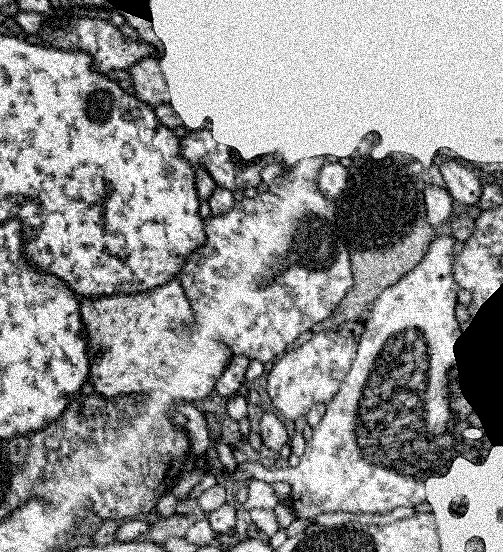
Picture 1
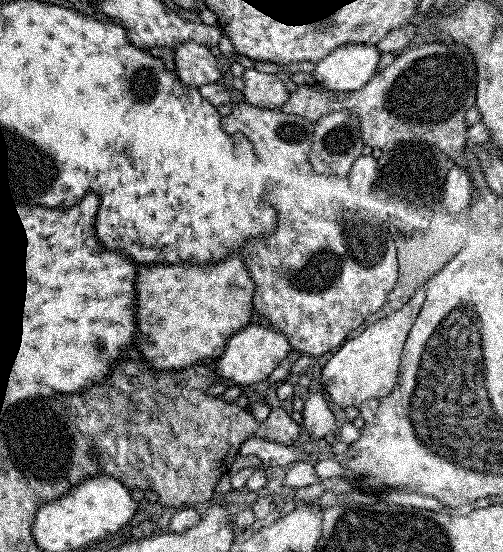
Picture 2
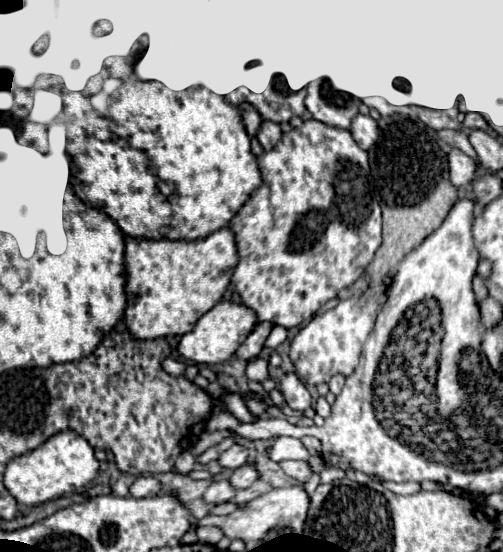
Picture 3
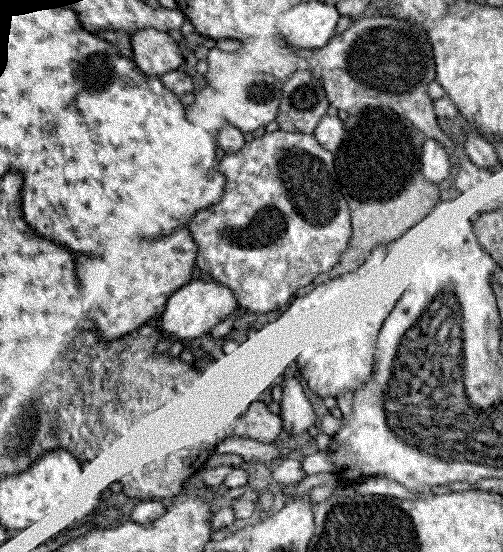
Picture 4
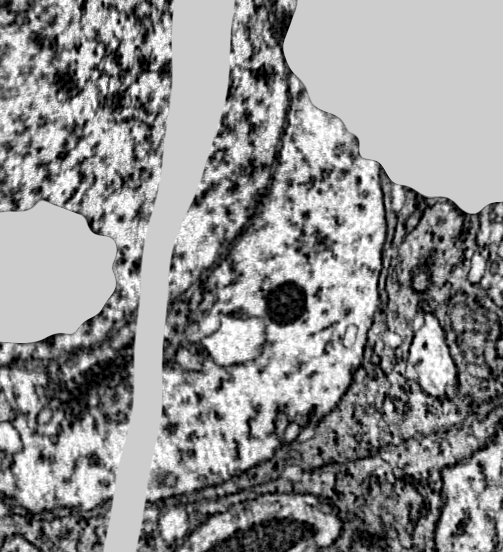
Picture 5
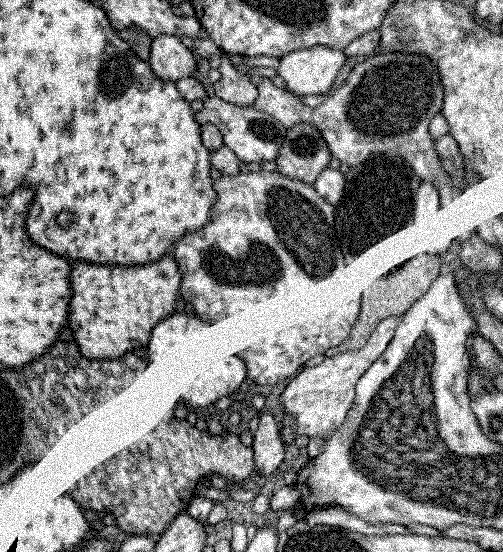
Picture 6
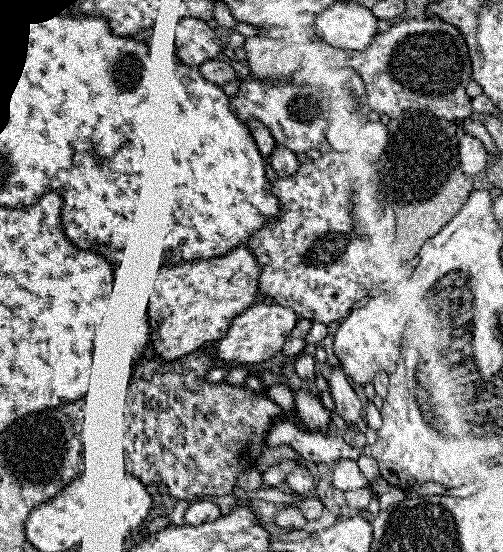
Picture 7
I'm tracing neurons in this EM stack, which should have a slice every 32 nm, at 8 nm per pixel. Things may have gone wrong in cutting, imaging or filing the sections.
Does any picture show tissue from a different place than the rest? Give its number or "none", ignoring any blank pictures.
5

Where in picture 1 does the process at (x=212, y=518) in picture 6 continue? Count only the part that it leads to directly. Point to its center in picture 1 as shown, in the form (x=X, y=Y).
(x=212, y=499)

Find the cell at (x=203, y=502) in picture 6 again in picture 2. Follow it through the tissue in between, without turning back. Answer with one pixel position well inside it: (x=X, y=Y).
(x=238, y=481)

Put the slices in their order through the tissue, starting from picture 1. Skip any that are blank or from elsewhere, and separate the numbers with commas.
1, 3, 7, 2, 4, 6

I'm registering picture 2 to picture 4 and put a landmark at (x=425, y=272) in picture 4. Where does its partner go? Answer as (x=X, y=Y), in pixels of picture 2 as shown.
(x=446, y=285)

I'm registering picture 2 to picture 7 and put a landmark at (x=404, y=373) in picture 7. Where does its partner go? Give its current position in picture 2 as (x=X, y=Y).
(x=399, y=396)

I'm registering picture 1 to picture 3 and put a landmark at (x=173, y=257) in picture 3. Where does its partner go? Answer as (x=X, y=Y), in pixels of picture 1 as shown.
(x=127, y=312)

